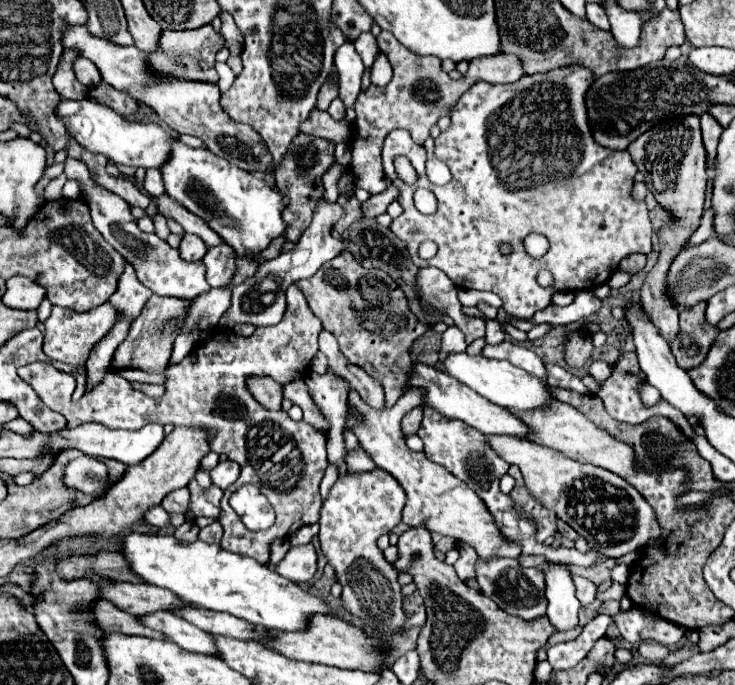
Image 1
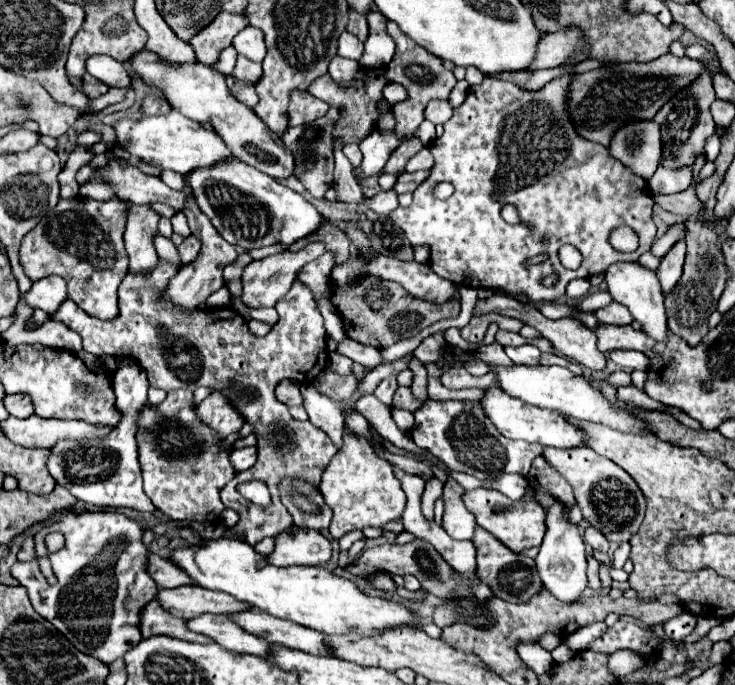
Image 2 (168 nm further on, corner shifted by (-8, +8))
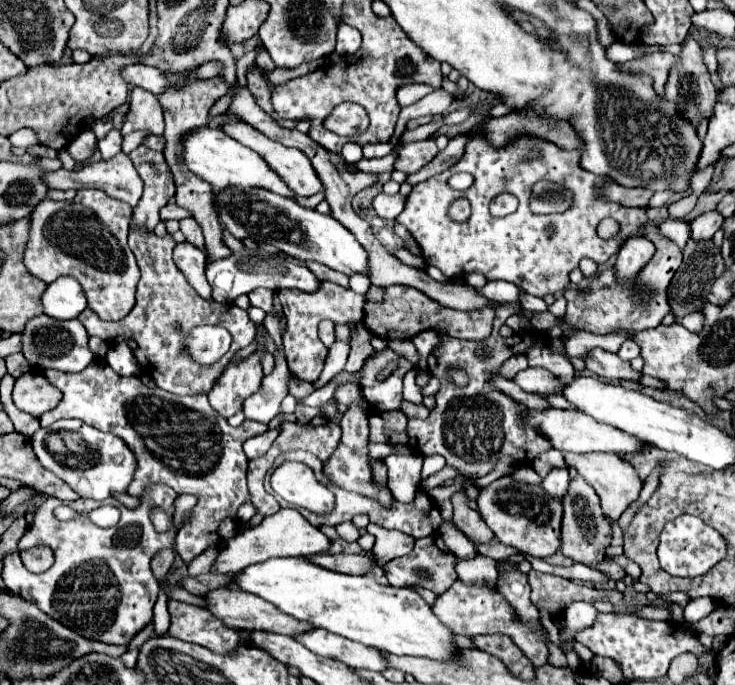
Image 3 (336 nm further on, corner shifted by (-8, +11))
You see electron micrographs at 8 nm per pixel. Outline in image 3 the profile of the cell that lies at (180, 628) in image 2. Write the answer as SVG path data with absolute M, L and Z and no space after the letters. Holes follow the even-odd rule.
M168 601L168 611L170 611L170 627L166 631L168 637L204 645L216 653L228 653L240 643L240 637L234 629L226 627L222 621L216 621L216 617L212 617L202 607L180 601Z

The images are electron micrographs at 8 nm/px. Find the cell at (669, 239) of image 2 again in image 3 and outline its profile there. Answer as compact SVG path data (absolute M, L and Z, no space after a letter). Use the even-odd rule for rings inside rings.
M688 193L686 197L674 201L674 203L670 205L668 211L672 213L672 217L676 217L676 219L684 219L684 217L694 209L694 205L696 205L696 195L694 195L694 193Z

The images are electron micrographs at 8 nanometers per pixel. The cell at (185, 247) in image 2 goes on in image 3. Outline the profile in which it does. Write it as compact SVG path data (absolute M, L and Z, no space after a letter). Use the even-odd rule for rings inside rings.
M178 243L174 247L174 263L182 269L184 277L188 279L192 289L202 299L212 299L212 287L208 285L208 281L204 277L206 257L204 257L202 249L198 249L196 245L190 245L190 243Z

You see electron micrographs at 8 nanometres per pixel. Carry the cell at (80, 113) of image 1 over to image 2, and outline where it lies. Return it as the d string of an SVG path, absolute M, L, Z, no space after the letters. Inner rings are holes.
M170 110L166 116L150 116L142 120L122 118L114 124L114 130L118 140L124 144L124 150L146 160L152 166L174 170L182 176L194 172L196 168L208 168L212 164L234 160L234 154L226 148L226 144L220 140L220 136L216 136L214 130L206 130L200 122L194 122L176 110Z

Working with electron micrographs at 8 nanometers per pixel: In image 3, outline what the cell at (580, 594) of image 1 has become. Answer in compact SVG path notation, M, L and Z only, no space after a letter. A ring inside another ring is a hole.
M576 475L570 481L568 501L564 501L564 519L562 519L562 553L584 565L598 565L610 545L610 521L600 513L600 499L594 489Z

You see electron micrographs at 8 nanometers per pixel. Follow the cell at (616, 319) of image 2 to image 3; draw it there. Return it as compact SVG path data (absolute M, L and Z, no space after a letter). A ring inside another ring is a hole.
M654 225L646 227L644 237L648 237L656 245L656 255L644 267L644 273L640 273L640 281L636 281L636 285L632 285L632 289L616 289L614 273L612 273L612 269L606 269L602 275L598 275L592 281L588 295L580 297L580 291L568 289L564 293L564 297L568 301L568 309L566 309L564 319L568 321L568 325L574 325L576 329L584 329L584 331L598 333L598 335L610 333L614 329L642 331L642 329L650 329L650 327L660 325L662 317L670 311L666 289L670 285L672 275L676 273L676 269L682 263L682 253L672 241L662 239Z

